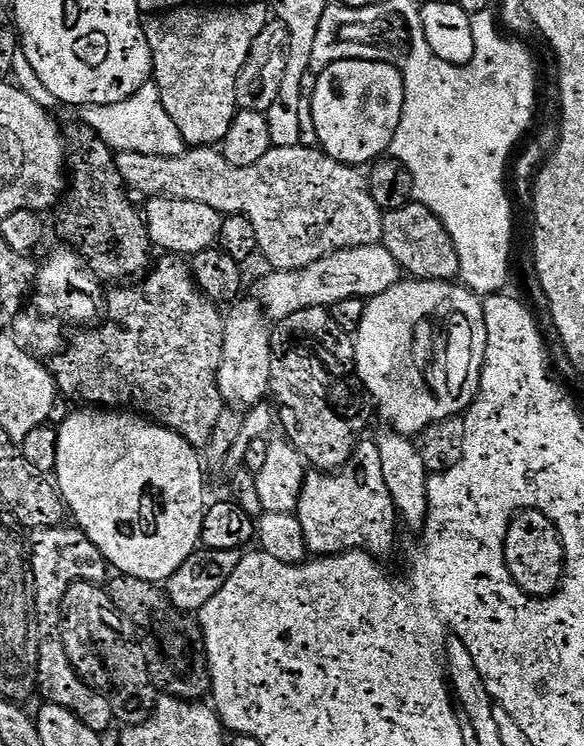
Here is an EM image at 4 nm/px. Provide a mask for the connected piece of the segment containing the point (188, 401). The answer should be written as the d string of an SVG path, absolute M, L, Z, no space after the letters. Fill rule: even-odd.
M164 258L164 260L155 265L143 277L140 292L132 292L128 296L128 300L132 303L132 313L125 320L116 320L113 324L104 324L101 328L96 328L93 332L80 332L72 340L72 345L65 347L59 354L53 355L50 360L52 369L52 377L56 380L56 387L59 395L69 402L75 402L80 406L95 406L105 410L123 410L133 414L139 414L146 420L151 420L154 424L160 424L164 428L168 428L171 432L177 432L187 444L193 446L204 446L209 443L214 434L214 428L218 426L218 418L226 410L226 405L220 386L218 384L218 372L220 363L222 362L222 354L224 353L224 321L221 309L213 304L211 300L204 295L197 287L196 281L193 279L191 267L183 259L180 258Z

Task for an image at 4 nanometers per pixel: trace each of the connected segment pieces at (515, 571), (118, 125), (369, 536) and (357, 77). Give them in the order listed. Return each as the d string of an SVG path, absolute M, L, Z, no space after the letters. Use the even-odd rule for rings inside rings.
M525 509L517 513L504 540L504 560L516 585L533 599L551 597L563 583L564 545L556 525L541 512Z
M154 82L141 86L130 98L110 106L89 106L83 109L83 123L93 128L117 153L152 154L154 156L180 156L186 151L182 134L174 126L174 118L162 106L162 94Z
M375 439L361 440L356 447L356 453L335 474L309 471L305 475L300 505L296 507L294 515L302 522L302 534L313 557L336 556L339 552L363 550L369 556L384 558L383 556L396 544L398 513L394 498L390 498L390 490L386 490L386 478L382 478L382 457L378 454Z
M339 60L333 64L326 65L325 68L319 69L320 77L316 80L316 89L310 92L310 112L312 108L312 128L316 131L315 143L330 158L334 158L343 164L351 164L353 166L368 166L373 162L381 159L391 149L392 139L398 130L398 122L404 113L404 79L402 74L392 64L383 64L377 60Z

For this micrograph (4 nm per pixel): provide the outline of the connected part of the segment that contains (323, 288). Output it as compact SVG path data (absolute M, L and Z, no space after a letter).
M380 244L339 249L298 272L272 270L267 274L269 276L260 284L258 303L272 322L290 318L290 314L298 314L298 310L328 308L346 298L371 298L390 290L402 280L402 270L394 254Z

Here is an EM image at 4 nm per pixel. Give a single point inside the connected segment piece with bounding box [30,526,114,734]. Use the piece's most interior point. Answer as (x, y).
(60, 557)

